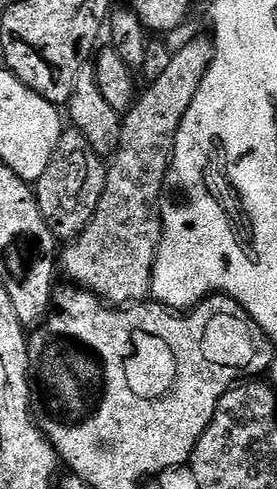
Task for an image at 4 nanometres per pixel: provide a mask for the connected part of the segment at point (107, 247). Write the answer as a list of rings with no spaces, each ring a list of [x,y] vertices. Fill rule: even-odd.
[[[208,36],[197,37],[194,41],[187,42],[181,50],[178,48],[174,52],[171,67],[166,68],[161,78],[144,86],[143,92],[129,108],[129,112],[124,114],[121,122],[121,143],[108,162],[103,199],[99,199],[99,207],[91,223],[87,223],[85,230],[78,237],[72,238],[66,244],[69,246],[66,249],[64,246],[60,254],[60,272],[65,272],[73,280],[70,282],[100,295],[110,306],[128,307],[144,302],[150,296],[153,287],[153,264],[157,258],[163,224],[162,214],[157,214],[157,200],[165,189],[165,176],[168,178],[171,173],[173,148],[177,132],[183,123],[183,115],[187,115],[187,107],[191,107],[191,99],[195,99],[195,91],[199,91],[212,61],[212,40]]]

